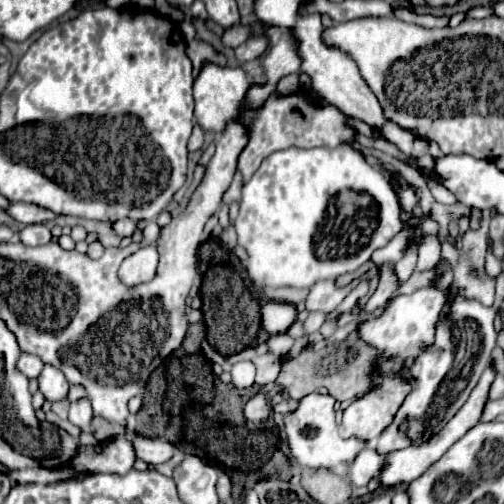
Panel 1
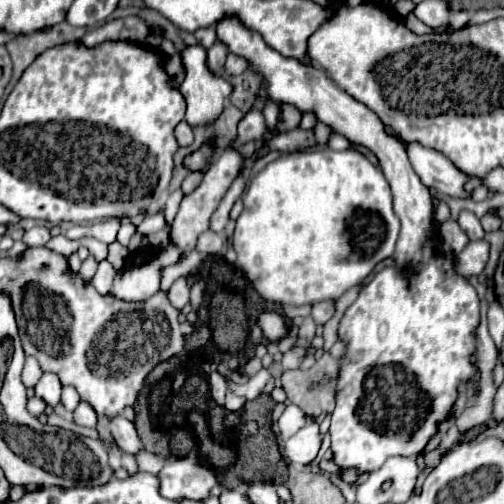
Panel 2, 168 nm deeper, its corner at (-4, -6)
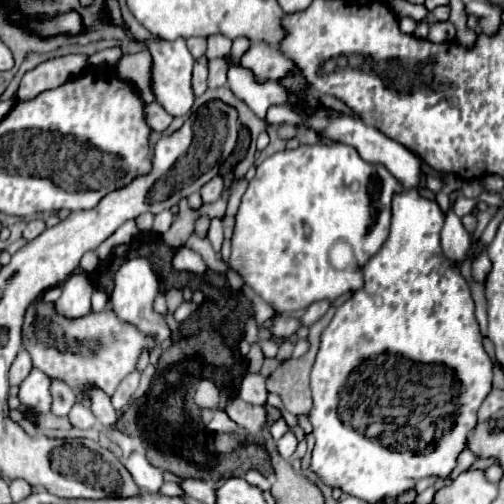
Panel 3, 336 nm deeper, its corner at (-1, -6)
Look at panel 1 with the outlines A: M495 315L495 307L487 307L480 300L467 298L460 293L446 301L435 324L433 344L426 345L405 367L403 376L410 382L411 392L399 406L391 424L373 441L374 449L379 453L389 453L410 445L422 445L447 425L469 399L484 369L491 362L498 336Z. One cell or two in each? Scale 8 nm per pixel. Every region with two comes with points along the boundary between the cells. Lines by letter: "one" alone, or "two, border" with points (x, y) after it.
A: one

